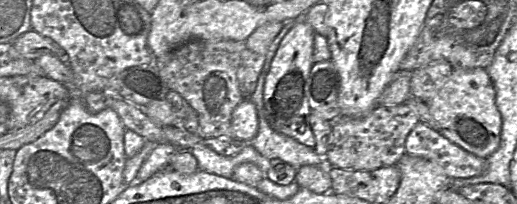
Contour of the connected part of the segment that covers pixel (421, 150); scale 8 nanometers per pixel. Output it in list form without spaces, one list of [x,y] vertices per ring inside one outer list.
[[[421,121],[409,133],[405,146],[408,154],[439,164],[450,179],[481,175],[487,165],[487,159],[462,149]]]

